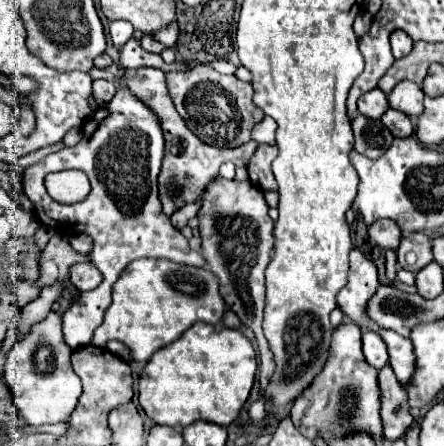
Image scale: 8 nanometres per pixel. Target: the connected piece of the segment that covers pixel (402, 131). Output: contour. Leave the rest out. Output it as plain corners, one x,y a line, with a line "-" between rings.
390,108
382,116
382,124
386,124
386,128
390,128
390,132
392,132
394,138
410,138
412,132
414,132
412,120
404,112
394,110
394,108

